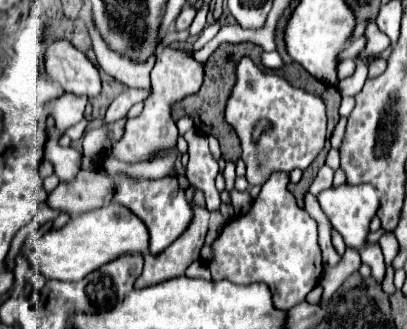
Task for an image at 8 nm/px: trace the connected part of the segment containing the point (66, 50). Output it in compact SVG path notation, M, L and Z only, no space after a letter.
M52 42L44 54L44 60L48 76L66 92L86 98L96 98L100 94L102 82L98 68L70 42Z

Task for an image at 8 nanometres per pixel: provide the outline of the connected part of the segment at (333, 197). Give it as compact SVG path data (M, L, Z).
M342 184L336 188L328 188L318 196L318 202L324 210L324 214L328 216L330 224L342 234L344 242L348 248L358 250L358 254L362 256L362 262L368 264L372 268L372 276L382 282L384 278L384 258L382 258L382 250L378 244L370 244L368 242L368 232L370 232L370 220L376 216L378 206L380 206L380 192L372 186L372 184L358 184L358 186L350 186L350 184Z

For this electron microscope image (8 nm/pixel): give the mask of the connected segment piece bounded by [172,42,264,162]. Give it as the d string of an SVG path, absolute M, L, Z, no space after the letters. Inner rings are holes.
M244 42L244 44L220 44L216 48L216 52L210 56L210 60L206 62L206 72L204 72L204 84L202 84L202 88L196 94L186 96L186 98L182 98L180 102L176 102L172 106L172 118L174 120L178 120L182 116L190 116L194 120L194 124L196 124L198 130L202 130L202 132L218 138L224 160L234 160L236 162L240 158L240 154L242 154L240 140L228 140L228 138L234 138L234 130L224 120L224 104L226 104L226 98L228 98L230 88L234 84L234 68L240 62L240 58L244 58L244 56L252 56L254 62L260 62L262 52L264 52L262 46L252 44L252 42Z

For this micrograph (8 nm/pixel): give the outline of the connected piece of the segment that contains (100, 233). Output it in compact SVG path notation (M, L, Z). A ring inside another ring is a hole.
M106 204L102 208L84 212L72 218L60 230L48 230L40 236L32 236L26 254L32 262L32 270L56 280L82 280L88 272L102 268L104 264L124 256L124 254L148 254L148 228L146 224L128 208L120 204Z

